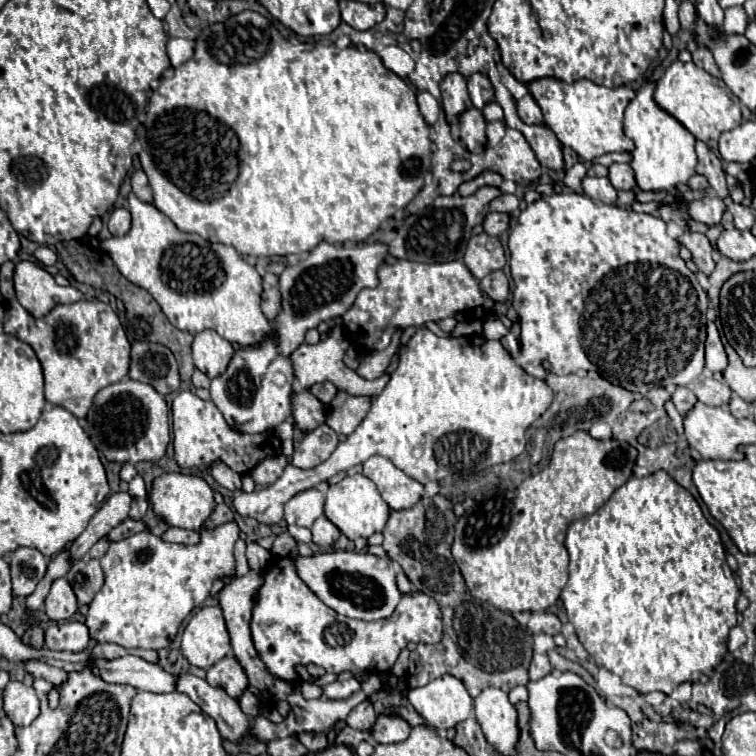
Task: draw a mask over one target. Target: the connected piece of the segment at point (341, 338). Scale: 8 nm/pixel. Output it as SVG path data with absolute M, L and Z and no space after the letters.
M334 327L334 329L330 331L330 335L328 335L324 341L320 341L318 345L306 345L306 343L300 345L300 347L292 353L292 363L294 363L296 379L300 381L300 387L302 387L302 389L310 389L310 387L316 385L316 383L330 381L330 383L334 383L338 389L342 389L342 391L346 391L346 393L350 393L350 395L356 395L356 397L360 397L360 395L366 395L366 397L376 397L376 395L380 395L390 377L388 377L388 375L382 375L382 377L372 379L372 381L362 379L356 371L352 371L352 369L348 369L348 367L344 365L344 361L342 361L342 357L344 357L344 347L348 347L348 339L346 339L346 333L344 333L344 331L338 331L338 327Z

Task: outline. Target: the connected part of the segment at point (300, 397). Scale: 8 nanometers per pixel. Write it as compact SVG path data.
M310 391L294 393L294 423L302 431L312 431L320 423L324 423L324 405L310 395Z

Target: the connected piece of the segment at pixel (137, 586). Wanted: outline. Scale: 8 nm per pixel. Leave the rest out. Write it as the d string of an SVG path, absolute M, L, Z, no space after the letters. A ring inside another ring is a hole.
M228 521L214 529L202 527L202 539L196 545L166 543L150 531L110 543L106 555L100 559L106 581L86 615L90 637L98 643L116 643L126 649L168 647L190 611L204 603L212 583L234 577L234 543L238 533L238 523Z

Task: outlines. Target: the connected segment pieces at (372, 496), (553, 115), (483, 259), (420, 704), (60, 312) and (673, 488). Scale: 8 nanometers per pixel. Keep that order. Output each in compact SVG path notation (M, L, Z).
M352 475L352 477L344 477L340 483L330 485L328 493L326 493L326 505L324 505L326 517L348 537L348 539L358 539L358 537L370 537L378 531L384 529L388 515L390 515L390 507L386 505L386 501L380 497L376 485L366 477L366 475Z
M536 79L530 85L530 91L544 113L544 123L554 131L558 141L566 147L572 147L584 161L600 157L604 153L622 153L634 151L634 141L624 137L624 109L634 99L630 87L602 87L588 79L576 83L564 83L558 79Z
M486 233L472 235L464 255L464 263L476 279L484 279L488 273L502 269L506 265L506 255L498 237L490 237Z
M442 675L424 687L410 689L408 701L438 731L456 727L472 713L472 697L464 683L452 675Z
M10 301L4 317L4 333L28 343L44 371L44 393L52 405L60 405L76 417L86 417L94 395L128 375L130 343L118 315L108 303L76 301L58 305L46 317L34 319L18 301Z
M656 471L648 477L630 477L608 501L602 505L596 513L586 515L578 521L574 521L568 527L566 535L566 549L570 553L570 579L566 587L562 589L562 603L568 616L568 621L574 625L576 635L588 655L596 661L596 665L606 667L608 671L616 673L624 685L634 687L638 693L652 693L652 691L662 691L670 695L680 683L684 681L698 681L700 675L710 675L712 669L720 663L720 659L726 653L726 643L728 643L728 631L738 625L736 619L736 601L740 595L740 589L734 581L734 575L726 563L726 551L720 541L720 533L716 527L712 527L706 517L702 515L702 509L698 501L692 497L690 491L686 491L682 485L678 485L666 471Z

